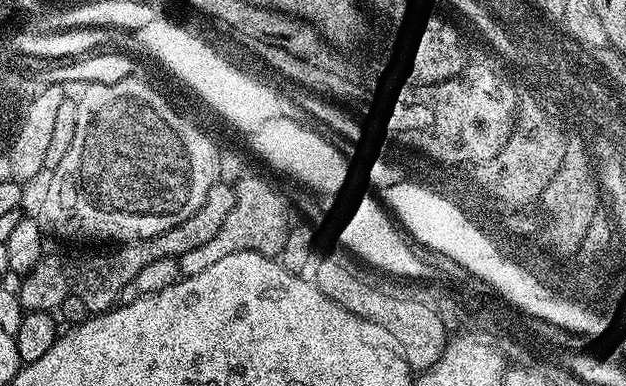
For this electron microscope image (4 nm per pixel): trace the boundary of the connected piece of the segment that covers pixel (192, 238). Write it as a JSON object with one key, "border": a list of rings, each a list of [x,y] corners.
{"border":[[[219,180],[208,188],[208,196],[204,196],[204,204],[188,216],[180,224],[168,228],[160,236],[145,238],[139,242],[128,242],[119,245],[111,254],[102,254],[98,258],[98,270],[90,262],[82,258],[65,258],[62,254],[47,253],[21,279],[22,287],[17,287],[20,304],[25,311],[48,310],[57,311],[68,296],[80,296],[90,312],[105,312],[121,299],[124,287],[142,271],[152,260],[161,258],[179,258],[184,252],[192,252],[192,248],[200,248],[220,232],[228,212],[236,204],[233,185]]]}

